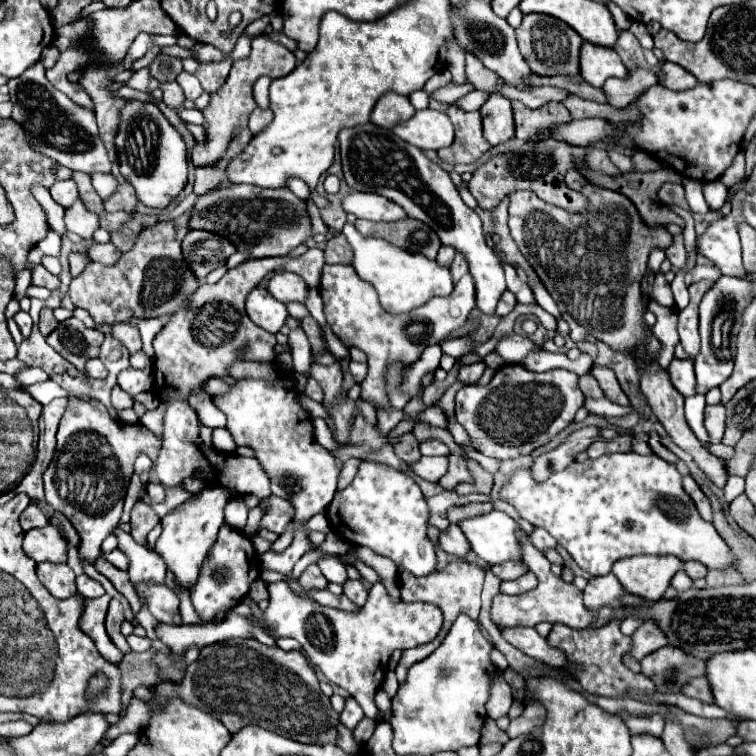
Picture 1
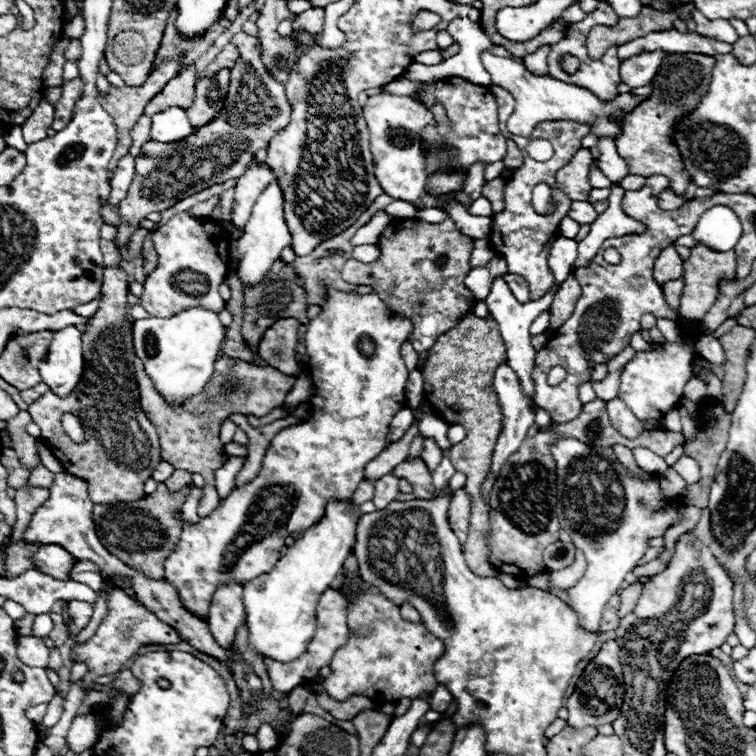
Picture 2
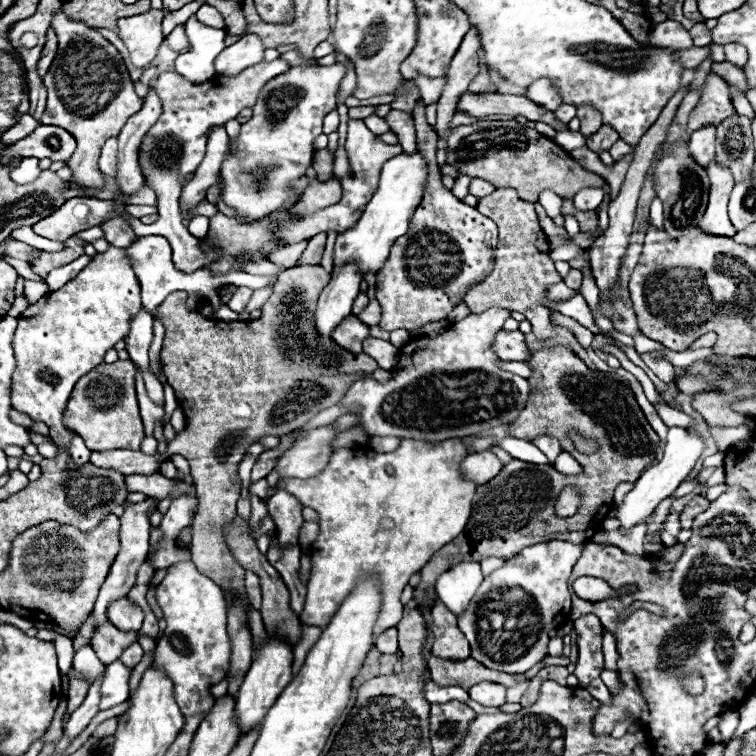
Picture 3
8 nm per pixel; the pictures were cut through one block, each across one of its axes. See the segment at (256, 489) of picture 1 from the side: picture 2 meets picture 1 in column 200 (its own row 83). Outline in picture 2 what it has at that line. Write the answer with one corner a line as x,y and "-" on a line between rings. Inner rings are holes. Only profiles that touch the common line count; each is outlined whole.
454,76
438,84
436,98
446,108
448,122
444,126
430,126
422,130
422,140
428,150
426,154
428,170
432,172
446,170
446,168
468,170
468,166
474,160
486,160
488,164
492,164
506,156
506,138
500,134
498,128
496,98
486,86
478,86
464,78
-
436,138
440,144
436,142

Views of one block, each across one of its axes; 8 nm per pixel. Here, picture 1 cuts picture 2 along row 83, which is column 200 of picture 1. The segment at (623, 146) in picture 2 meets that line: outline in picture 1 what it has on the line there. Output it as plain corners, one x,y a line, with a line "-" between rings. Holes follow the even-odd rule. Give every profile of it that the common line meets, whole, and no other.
228,640
218,642
216,646
206,646
200,650
196,662
192,662
180,684
164,682
154,694
154,702
160,702
160,708
170,700
180,698
182,702
216,716
230,732
240,730
244,724
258,724
268,732
292,738
302,744
336,744
338,742
338,724
340,714
332,708
330,698
322,694
314,668
308,664
306,656
300,652
286,652
282,648
270,648
258,640

